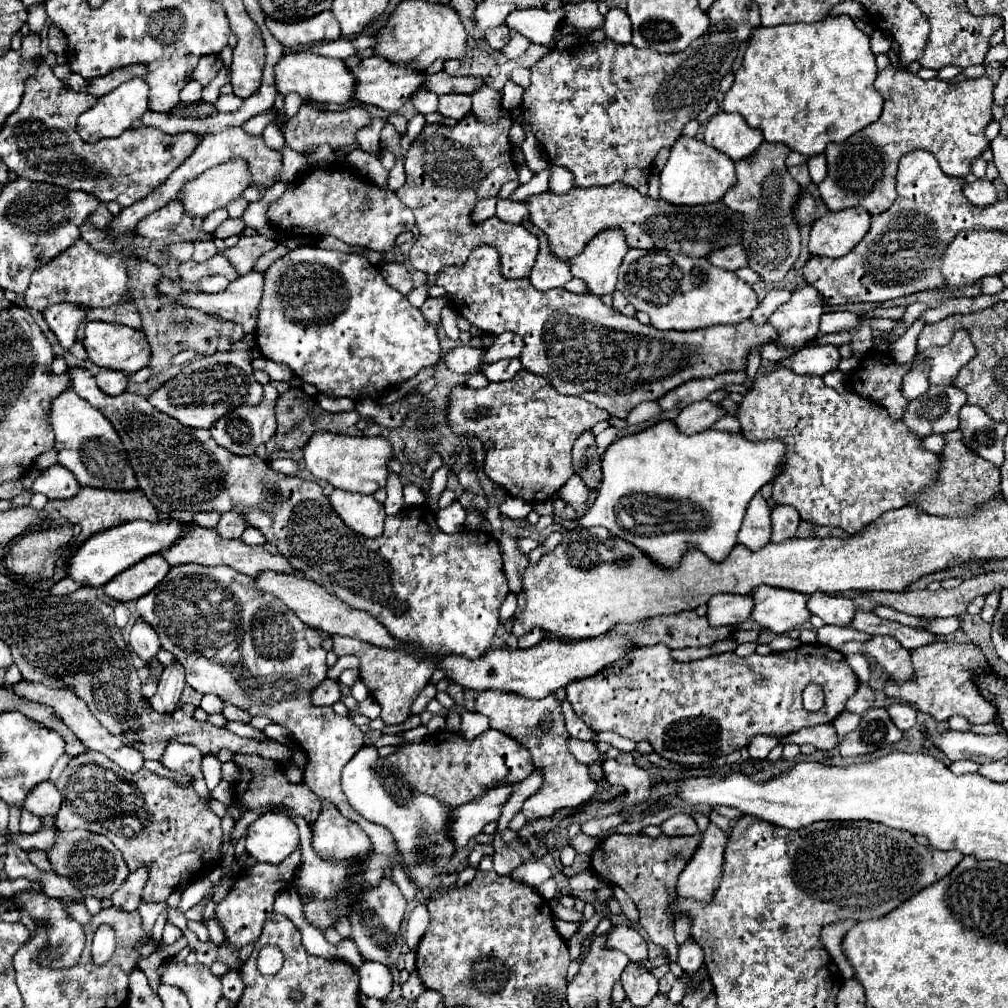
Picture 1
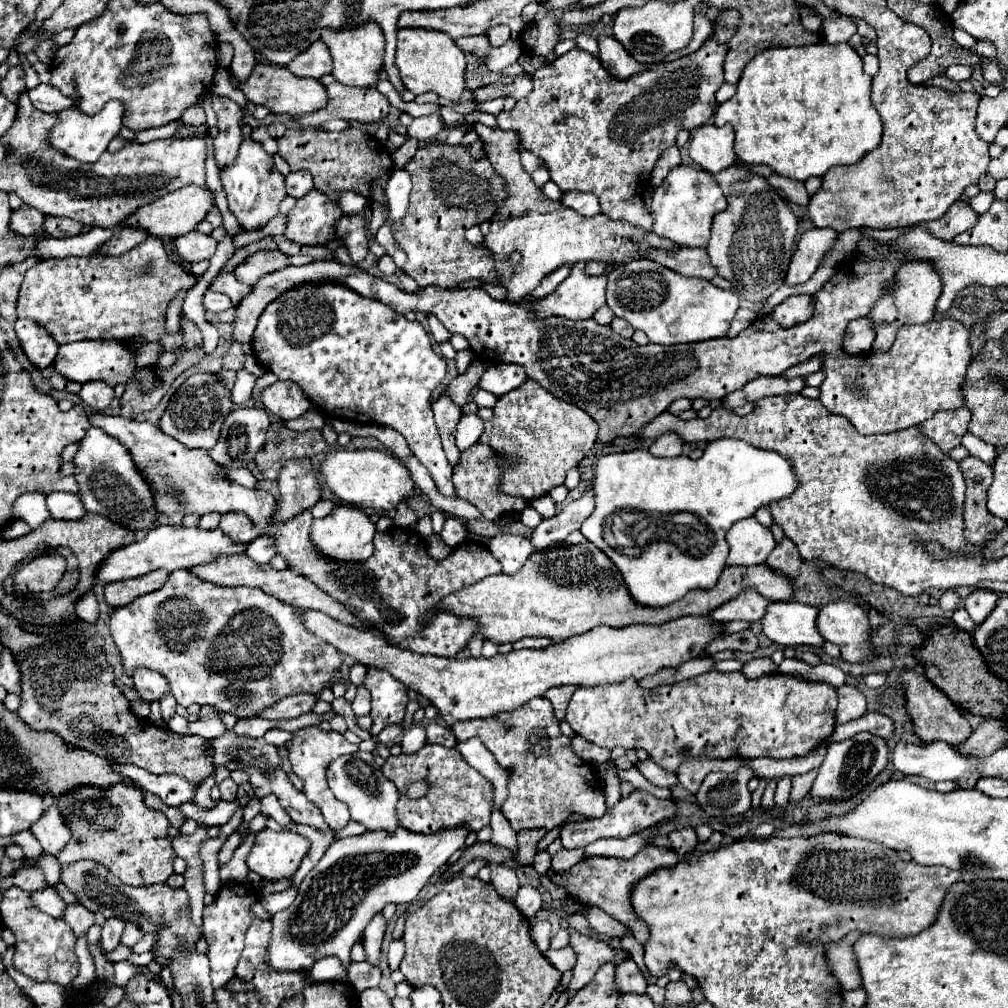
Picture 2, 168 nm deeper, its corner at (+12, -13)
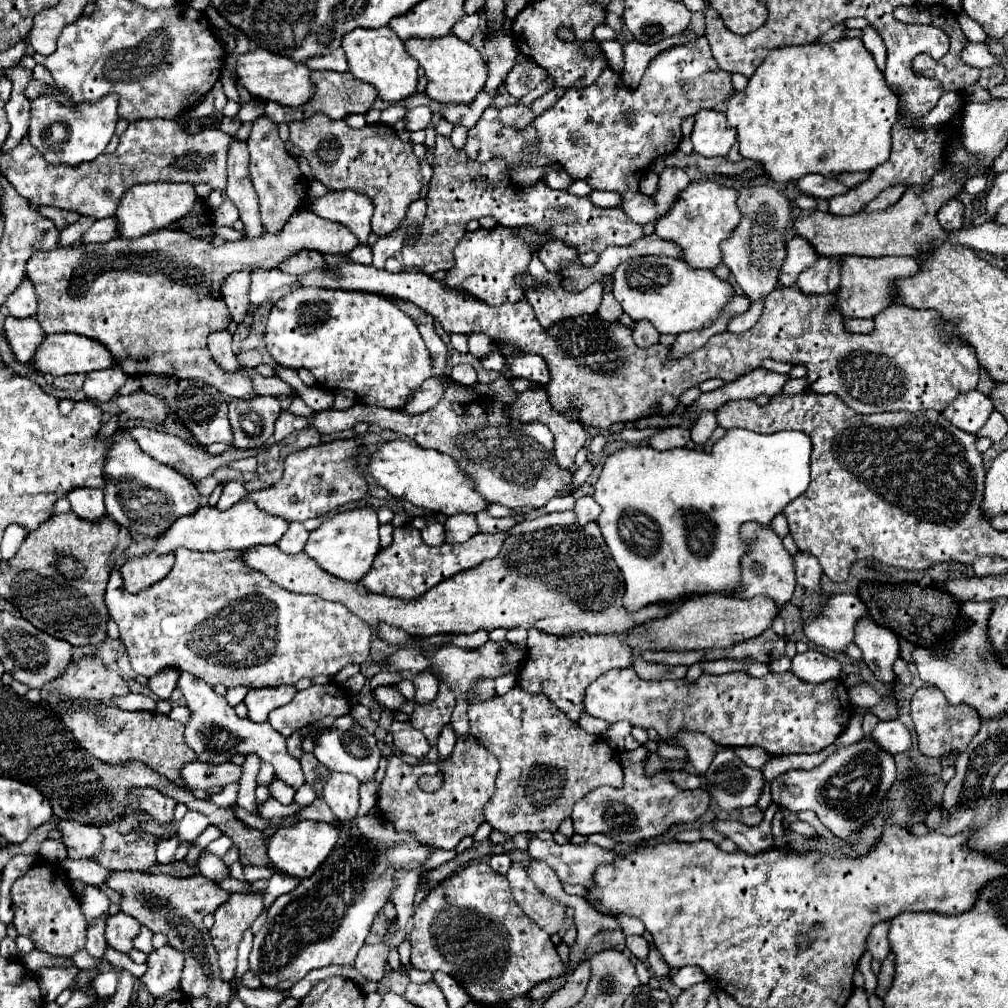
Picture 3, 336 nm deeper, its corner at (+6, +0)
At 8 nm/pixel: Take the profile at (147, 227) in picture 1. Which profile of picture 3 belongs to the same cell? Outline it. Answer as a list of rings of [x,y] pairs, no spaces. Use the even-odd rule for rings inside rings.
[[[110,216],[110,218],[96,220],[94,226],[88,232],[84,232],[82,242],[108,242],[108,240],[118,238],[118,236],[120,236],[118,220],[114,216]]]

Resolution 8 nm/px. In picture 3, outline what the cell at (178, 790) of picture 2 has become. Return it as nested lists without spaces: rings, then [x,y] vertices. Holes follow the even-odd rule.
[[[188,762],[180,770],[184,788],[194,790],[208,790],[214,786],[226,786],[230,782],[240,780],[240,766],[232,762],[224,764],[206,764],[206,762]]]

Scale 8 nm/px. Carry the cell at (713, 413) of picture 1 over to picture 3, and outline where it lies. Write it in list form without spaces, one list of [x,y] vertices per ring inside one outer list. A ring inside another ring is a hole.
[[[662,428],[658,430],[648,444],[656,450],[670,450],[670,448],[682,448],[690,440],[690,432],[684,428]]]

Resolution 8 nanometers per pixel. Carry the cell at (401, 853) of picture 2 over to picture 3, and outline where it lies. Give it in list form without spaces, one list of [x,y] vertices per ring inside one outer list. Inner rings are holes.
[[[362,816],[362,818],[358,818],[358,820],[350,820],[350,822],[342,828],[334,850],[332,850],[330,856],[318,866],[318,870],[316,870],[310,878],[302,880],[302,882],[296,886],[296,890],[292,890],[292,892],[288,892],[288,894],[282,894],[282,896],[276,898],[274,904],[270,906],[268,918],[266,918],[264,926],[262,926],[262,928],[258,930],[258,934],[254,936],[254,946],[252,946],[252,952],[250,952],[250,970],[252,970],[256,976],[260,976],[262,986],[278,988],[278,990],[288,990],[288,988],[292,988],[294,982],[298,982],[300,978],[304,978],[304,976],[306,976],[310,970],[314,970],[314,968],[324,968],[324,966],[332,966],[332,964],[336,964],[336,966],[354,966],[356,954],[358,954],[358,950],[364,946],[364,940],[366,940],[366,936],[368,936],[368,932],[370,932],[370,926],[372,926],[374,916],[376,916],[378,910],[384,908],[384,904],[392,898],[392,892],[394,892],[394,888],[396,888],[396,878],[394,878],[394,874],[396,874],[398,870],[418,870],[418,872],[424,872],[424,862],[430,858],[432,850],[434,850],[434,846],[420,842],[420,840],[418,840],[414,834],[410,834],[408,830],[396,830],[394,824],[388,822],[388,820],[380,822],[380,818],[374,818],[374,816]]]

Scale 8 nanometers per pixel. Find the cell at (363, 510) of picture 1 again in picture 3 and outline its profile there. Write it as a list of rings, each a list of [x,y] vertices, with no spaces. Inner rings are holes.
[[[370,506],[336,512],[332,518],[326,518],[320,524],[320,528],[310,532],[304,552],[312,560],[316,560],[326,572],[330,572],[342,580],[348,580],[348,582],[358,582],[366,574],[366,570],[370,570],[374,556],[380,550],[378,526],[380,526],[380,522],[376,518],[376,510]]]

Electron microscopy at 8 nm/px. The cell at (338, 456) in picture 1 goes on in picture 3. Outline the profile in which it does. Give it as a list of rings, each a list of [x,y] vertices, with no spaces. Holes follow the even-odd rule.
[[[388,440],[380,444],[368,462],[368,472],[376,480],[378,486],[386,488],[386,492],[398,500],[408,500],[424,510],[442,512],[442,514],[476,514],[488,506],[488,502],[474,492],[472,480],[466,478],[450,456],[442,456],[436,450],[422,450],[408,440]]]

